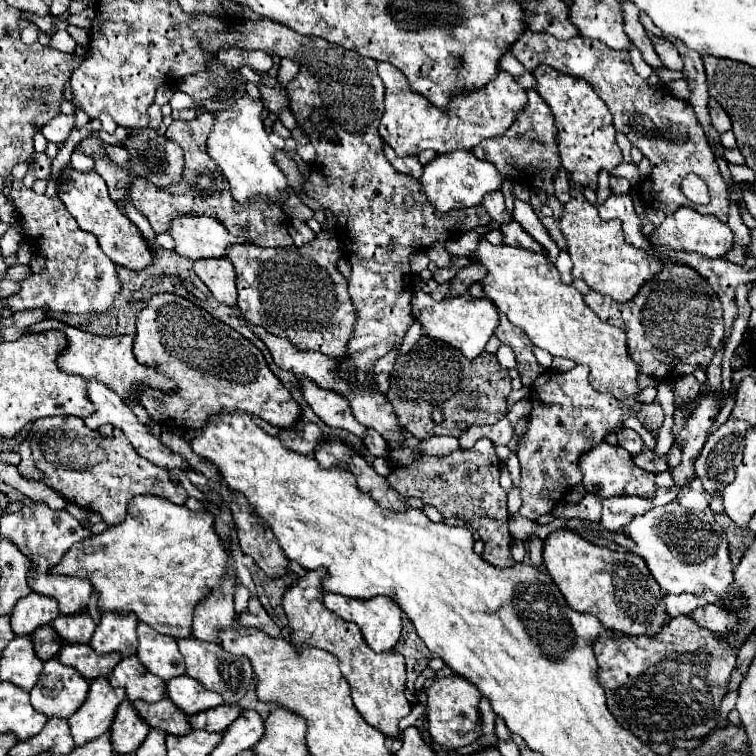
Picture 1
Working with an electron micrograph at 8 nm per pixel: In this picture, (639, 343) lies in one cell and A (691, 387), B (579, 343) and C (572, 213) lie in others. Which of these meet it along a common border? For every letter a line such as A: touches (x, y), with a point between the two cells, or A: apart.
A: touches (683, 375)
B: touches (616, 326)
C: touches (635, 294)

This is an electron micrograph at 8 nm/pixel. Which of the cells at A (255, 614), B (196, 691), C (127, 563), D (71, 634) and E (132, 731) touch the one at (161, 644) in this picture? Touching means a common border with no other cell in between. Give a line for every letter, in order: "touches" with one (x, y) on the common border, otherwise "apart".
A: apart
B: touches (175, 677)
C: touches (157, 631)
D: apart
E: apart

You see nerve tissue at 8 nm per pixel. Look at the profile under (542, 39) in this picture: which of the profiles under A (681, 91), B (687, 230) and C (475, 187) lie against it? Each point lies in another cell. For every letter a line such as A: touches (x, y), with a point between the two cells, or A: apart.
A: touches (676, 96)
B: touches (698, 212)
C: apart

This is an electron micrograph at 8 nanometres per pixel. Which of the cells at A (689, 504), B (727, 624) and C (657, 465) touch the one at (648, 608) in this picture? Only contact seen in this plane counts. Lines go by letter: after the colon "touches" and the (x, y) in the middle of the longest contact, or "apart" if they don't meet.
A: touches (647, 569)
B: apart
C: apart

